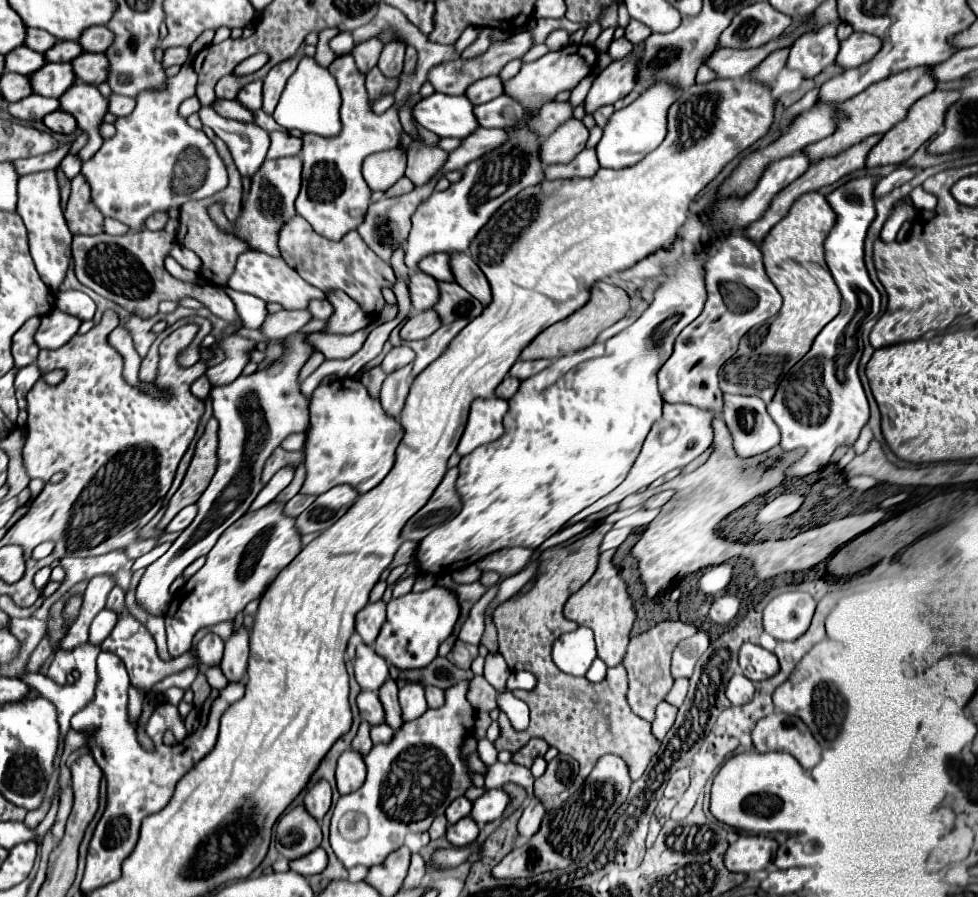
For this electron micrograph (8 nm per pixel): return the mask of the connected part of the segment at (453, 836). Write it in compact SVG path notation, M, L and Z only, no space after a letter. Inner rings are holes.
M465 816L463 820L459 820L457 824L447 826L447 834L445 838L453 844L453 846L469 846L475 842L479 834L479 826L475 824L475 820L471 820L471 816Z

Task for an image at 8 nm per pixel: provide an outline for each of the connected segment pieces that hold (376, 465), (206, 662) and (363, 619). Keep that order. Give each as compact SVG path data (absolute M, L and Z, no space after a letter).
M335 378L329 384L317 386L311 398L311 428L305 442L305 460L307 460L307 478L301 488L301 494L323 494L333 486L349 484L359 494L369 492L375 488L393 468L395 462L395 448L403 436L401 424L397 418L391 418L383 412L379 400L371 400L367 396L367 390L363 390L363 384L355 378Z
M205 634L195 646L195 660L199 668L219 666L221 656L223 656L223 640L217 634Z
M383 600L367 604L357 614L357 618L355 618L355 630L359 632L359 636L363 638L365 644L373 644L375 642L383 620L385 620L385 602Z

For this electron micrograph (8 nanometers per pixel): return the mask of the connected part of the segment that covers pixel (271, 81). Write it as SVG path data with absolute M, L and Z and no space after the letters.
M297 54L295 58L291 58L291 60L287 60L287 62L283 62L283 64L277 64L275 68L271 68L269 70L269 74L265 76L265 80L263 80L263 110L267 112L267 114L273 114L273 110L275 110L275 106L277 106L277 102L279 102L279 96L281 96L281 92L283 92L283 88L285 88L285 82L287 82L287 78L295 72L295 68L297 68L297 58L299 58L301 54Z

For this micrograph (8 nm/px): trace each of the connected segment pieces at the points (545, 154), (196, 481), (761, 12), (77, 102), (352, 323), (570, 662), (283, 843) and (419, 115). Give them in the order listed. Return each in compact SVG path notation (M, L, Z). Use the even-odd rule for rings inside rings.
M571 118L543 140L541 160L543 164L569 162L575 154L579 154L585 148L587 140L589 140L589 128L581 120Z
M211 418L205 426L203 436L197 442L189 470L187 470L179 490L173 494L159 528L165 528L179 510L183 510L189 504L195 504L199 500L199 496L203 494L203 490L207 488L207 484L211 482L215 468L217 468L217 430L219 430L217 420Z
M757 2L735 14L721 34L719 44L727 48L757 48L759 44L783 34L791 22L791 16L775 10L769 2Z
M75 82L59 98L59 104L61 110L69 112L77 120L77 124L89 134L89 144L83 150L79 150L79 156L83 160L93 158L103 144L97 128L103 122L103 114L107 112L107 98L103 98L93 84Z
M329 290L325 292L327 300L333 306L333 316L327 320L325 334L353 334L361 328L367 328L373 322L373 316L341 290Z
M577 628L575 632L567 632L553 642L551 658L555 666L571 676L585 676L591 662L595 660L595 642L593 632L589 628Z
M295 806L291 812L279 818L275 846L279 854L283 854L287 860L305 856L319 844L321 844L321 826L305 810L305 806Z
M431 94L413 106L413 118L419 126L431 130L439 138L465 138L479 126L473 116L473 106L465 96Z

